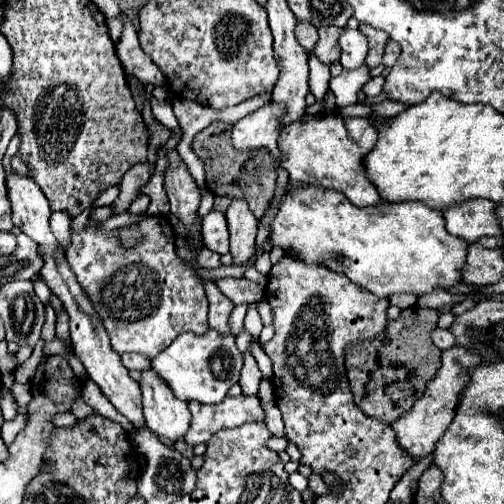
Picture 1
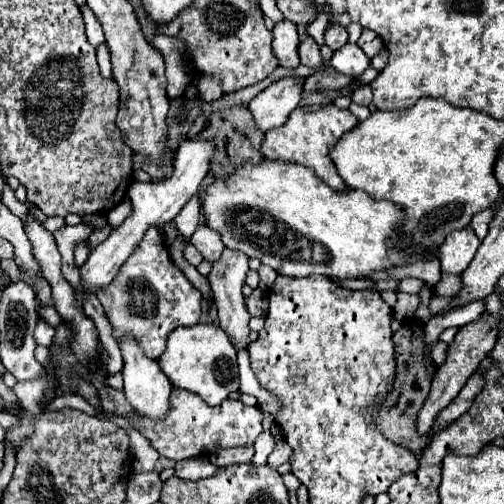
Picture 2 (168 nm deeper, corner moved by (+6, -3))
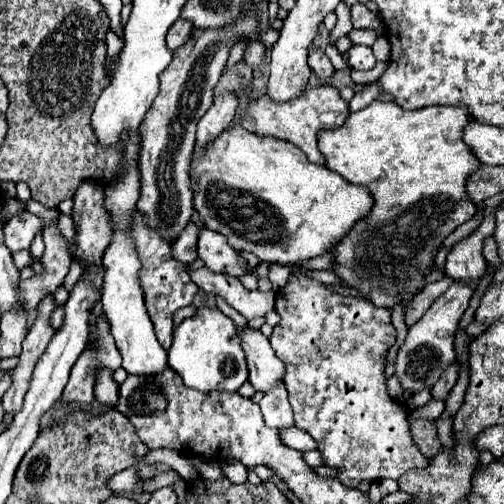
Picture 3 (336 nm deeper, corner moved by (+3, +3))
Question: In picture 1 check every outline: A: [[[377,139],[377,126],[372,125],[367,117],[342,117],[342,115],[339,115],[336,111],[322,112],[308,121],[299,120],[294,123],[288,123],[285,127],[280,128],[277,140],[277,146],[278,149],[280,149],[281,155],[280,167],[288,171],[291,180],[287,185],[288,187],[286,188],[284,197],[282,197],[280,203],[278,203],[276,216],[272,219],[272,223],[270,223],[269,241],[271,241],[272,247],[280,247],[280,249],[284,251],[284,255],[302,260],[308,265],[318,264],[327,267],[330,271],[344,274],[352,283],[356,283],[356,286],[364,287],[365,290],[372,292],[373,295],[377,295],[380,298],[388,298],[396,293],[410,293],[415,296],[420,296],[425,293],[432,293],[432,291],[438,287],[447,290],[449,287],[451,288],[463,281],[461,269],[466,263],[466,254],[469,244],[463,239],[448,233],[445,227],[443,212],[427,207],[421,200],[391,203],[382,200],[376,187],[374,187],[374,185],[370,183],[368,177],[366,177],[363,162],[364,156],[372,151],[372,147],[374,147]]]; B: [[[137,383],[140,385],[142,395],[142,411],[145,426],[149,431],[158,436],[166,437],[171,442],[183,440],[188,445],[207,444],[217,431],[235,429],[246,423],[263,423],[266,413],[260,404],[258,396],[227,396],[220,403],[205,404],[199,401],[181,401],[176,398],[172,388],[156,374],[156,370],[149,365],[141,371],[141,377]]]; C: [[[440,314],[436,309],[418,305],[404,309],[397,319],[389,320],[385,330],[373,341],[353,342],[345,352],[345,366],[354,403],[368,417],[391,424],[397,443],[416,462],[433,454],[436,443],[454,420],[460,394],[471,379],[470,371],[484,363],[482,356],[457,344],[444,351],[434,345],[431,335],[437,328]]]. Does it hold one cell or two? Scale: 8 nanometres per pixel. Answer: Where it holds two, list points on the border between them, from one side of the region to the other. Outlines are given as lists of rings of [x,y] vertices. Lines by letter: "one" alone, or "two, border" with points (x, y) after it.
A: two, border (291, 180), (334, 188), (339, 190), (357, 206), (386, 203)
B: two, border (188, 402), (187, 408), (190, 414), (189, 427), (185, 431), (183, 439)
C: two, border (441, 351), (441, 364), (426, 384), (423, 392), (404, 414), (390, 423)

